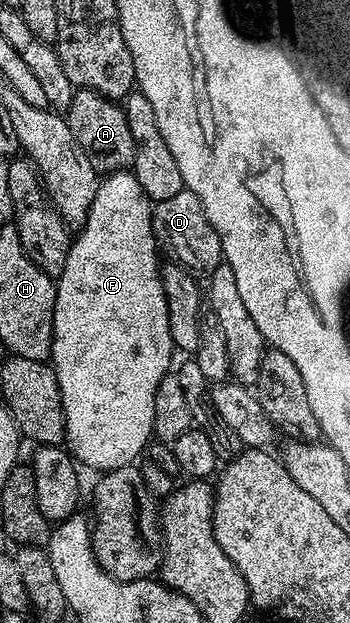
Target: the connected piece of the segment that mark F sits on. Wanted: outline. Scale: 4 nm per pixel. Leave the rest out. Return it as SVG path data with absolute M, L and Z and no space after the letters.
M123 170L121 172L111 172L99 183L96 190L96 198L92 202L92 206L88 210L86 215L85 224L81 225L80 231L82 232L73 237L70 249L68 250L68 262L64 262L64 270L56 278L58 289L56 290L56 306L54 307L54 345L50 348L50 354L52 357L52 367L56 378L58 379L58 385L60 386L60 398L62 399L62 409L64 410L64 422L66 423L66 440L68 441L69 451L72 453L75 461L79 465L85 466L87 464L90 468L98 468L97 470L109 470L111 468L119 468L125 464L134 464L137 461L137 456L147 451L148 445L151 443L154 436L154 415L156 414L156 390L158 389L158 383L166 377L171 371L170 359L176 356L176 349L172 342L172 326L170 325L170 303L166 297L166 284L162 280L162 269L160 267L160 259L158 260L158 252L160 256L160 245L157 238L154 237L154 209L152 207L152 201L146 197L144 190L140 186L140 182L134 177L133 171Z

